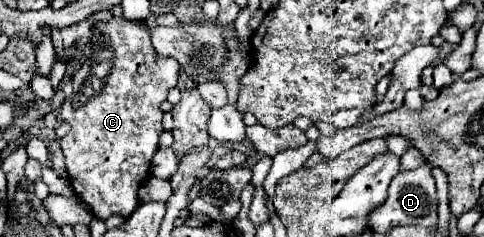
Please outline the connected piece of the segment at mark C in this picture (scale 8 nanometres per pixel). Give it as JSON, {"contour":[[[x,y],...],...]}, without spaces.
{"contour":[[[112,18],[110,22],[98,22],[98,26],[92,28],[90,50],[86,52],[84,64],[80,66],[80,70],[78,70],[78,72],[74,74],[74,78],[72,78],[72,88],[74,88],[74,90],[72,90],[72,96],[66,98],[66,102],[64,102],[62,110],[60,110],[60,118],[72,126],[72,130],[68,132],[68,136],[64,136],[64,138],[60,140],[60,144],[62,144],[64,158],[66,158],[66,172],[68,172],[70,184],[72,184],[72,188],[74,188],[76,196],[78,196],[82,202],[86,202],[86,204],[90,206],[90,210],[92,210],[92,214],[94,214],[96,218],[106,220],[106,218],[112,216],[112,214],[124,214],[124,216],[128,216],[128,214],[132,214],[132,212],[138,208],[138,204],[140,204],[140,200],[138,200],[138,190],[140,190],[140,186],[146,182],[146,178],[150,176],[150,162],[152,162],[152,156],[154,156],[156,150],[158,150],[158,138],[160,138],[160,134],[164,132],[164,128],[162,128],[160,104],[166,100],[168,90],[174,88],[176,82],[178,82],[178,62],[174,62],[174,60],[170,60],[170,58],[162,58],[162,60],[154,58],[154,48],[152,48],[152,42],[150,42],[150,30],[148,30],[148,26],[138,26],[136,22],[126,22],[124,18]]]}

